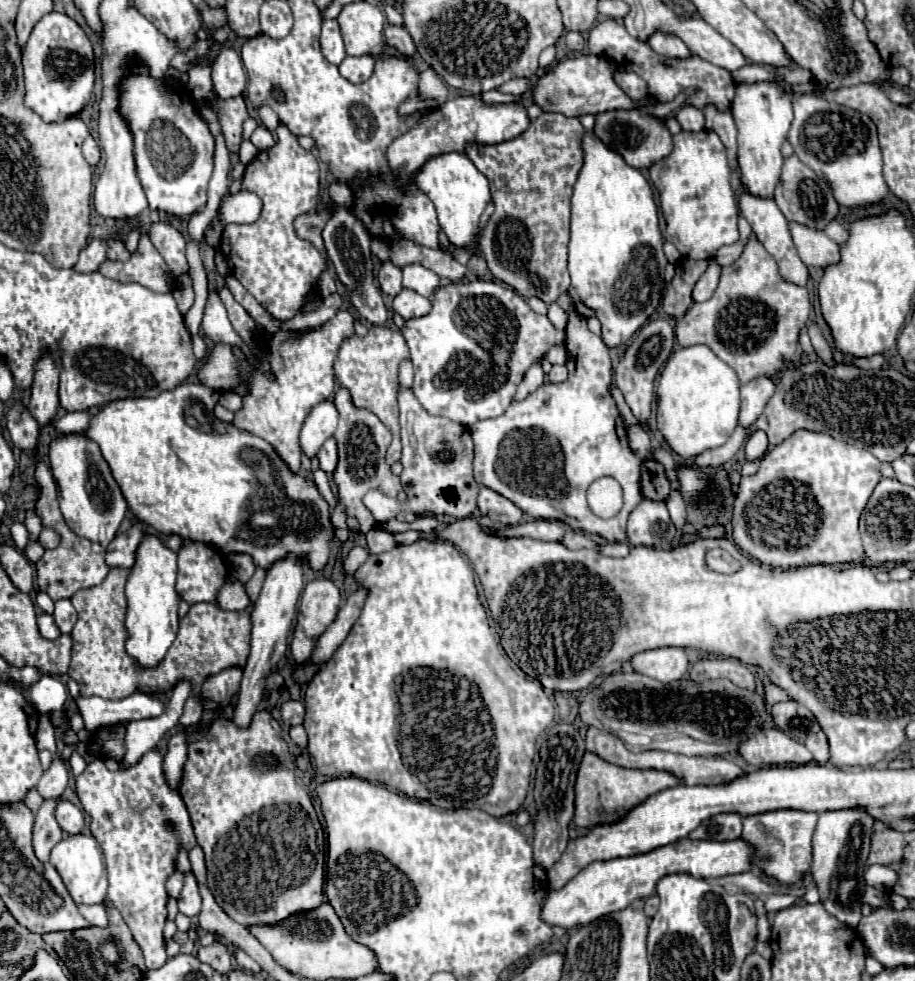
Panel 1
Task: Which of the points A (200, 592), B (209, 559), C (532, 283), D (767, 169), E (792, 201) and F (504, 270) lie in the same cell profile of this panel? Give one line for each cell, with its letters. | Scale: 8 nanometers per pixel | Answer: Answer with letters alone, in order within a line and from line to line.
A B
C F
D
E

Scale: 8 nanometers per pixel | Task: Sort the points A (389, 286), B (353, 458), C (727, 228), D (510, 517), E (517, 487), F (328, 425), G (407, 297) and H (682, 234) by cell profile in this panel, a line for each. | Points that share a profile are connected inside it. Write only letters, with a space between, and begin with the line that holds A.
A
B
C H
D
E
F
G

